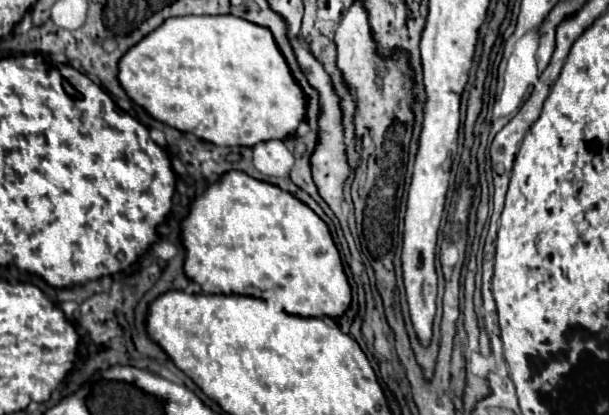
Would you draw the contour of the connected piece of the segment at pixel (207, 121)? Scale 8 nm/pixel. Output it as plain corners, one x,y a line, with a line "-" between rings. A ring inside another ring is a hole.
177,16
165,20
121,58
121,86
155,120
217,146
255,146
295,134
307,116
307,96
293,78
269,28
237,16

